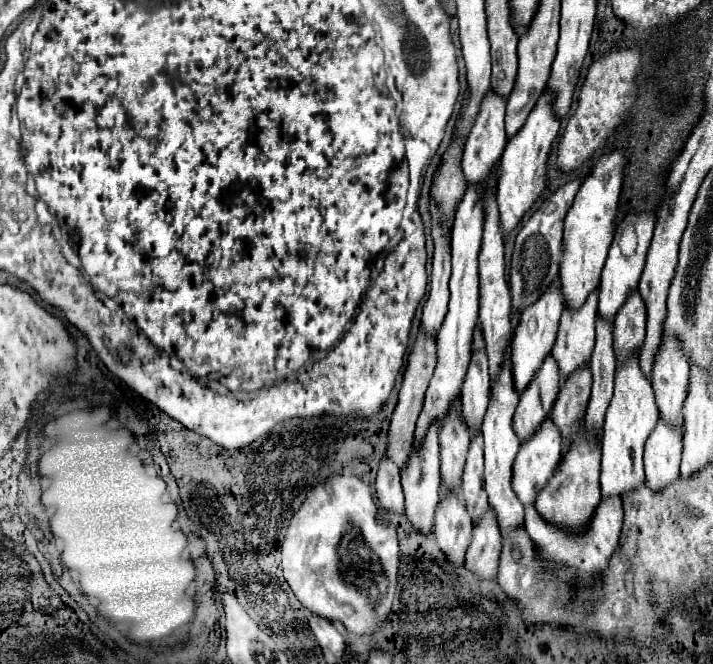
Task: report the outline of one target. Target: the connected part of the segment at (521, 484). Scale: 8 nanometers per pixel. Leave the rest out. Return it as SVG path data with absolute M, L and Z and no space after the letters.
M550 416L534 430L534 434L528 440L522 442L518 456L514 460L512 486L516 488L516 496L520 498L520 502L524 506L528 506L528 502L532 502L532 504L536 502L536 490L540 490L540 486L544 486L544 482L548 480L548 474L552 474L552 470L556 468L556 462L560 460L560 450L562 450L562 432L552 422Z

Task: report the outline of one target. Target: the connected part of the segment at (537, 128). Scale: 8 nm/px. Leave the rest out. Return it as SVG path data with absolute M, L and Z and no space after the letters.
M544 92L540 96L540 102L532 108L532 114L528 116L528 122L520 128L520 134L512 138L506 144L506 150L500 160L500 180L498 180L498 206L500 206L500 222L504 234L512 232L524 214L528 214L538 198L544 194L546 184L548 184L548 158L552 152L552 142L558 136L560 122L552 114L552 104L550 104L550 94Z

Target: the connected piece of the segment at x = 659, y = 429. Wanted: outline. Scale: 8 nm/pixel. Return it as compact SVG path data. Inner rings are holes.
M658 418L656 428L644 446L644 468L646 484L652 490L662 490L678 476L680 454L682 454L684 430Z

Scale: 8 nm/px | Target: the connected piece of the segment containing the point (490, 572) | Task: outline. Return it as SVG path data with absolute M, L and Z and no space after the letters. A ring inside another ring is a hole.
M488 506L486 514L480 518L480 522L474 522L472 528L472 540L466 550L468 568L476 572L480 578L496 578L500 550L502 550L500 528L496 522L496 514Z

